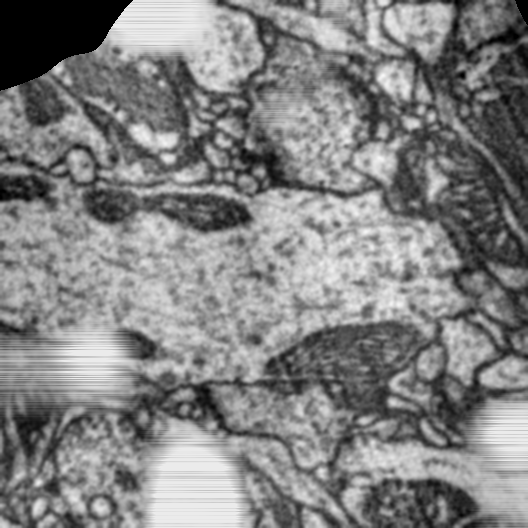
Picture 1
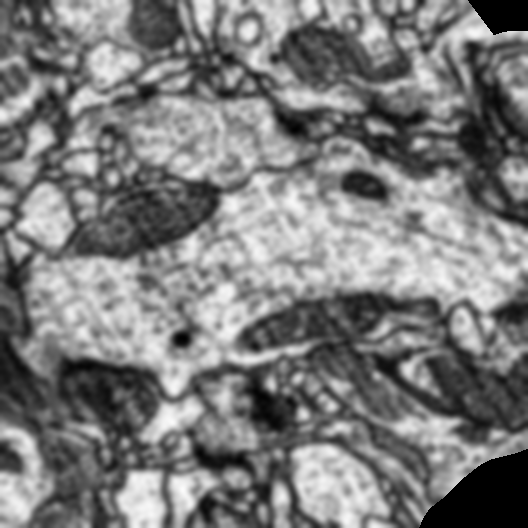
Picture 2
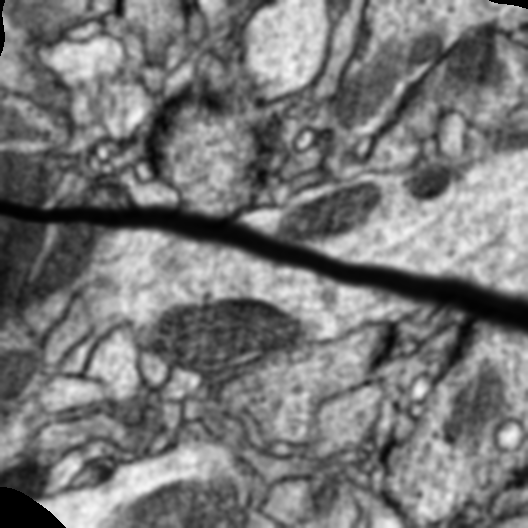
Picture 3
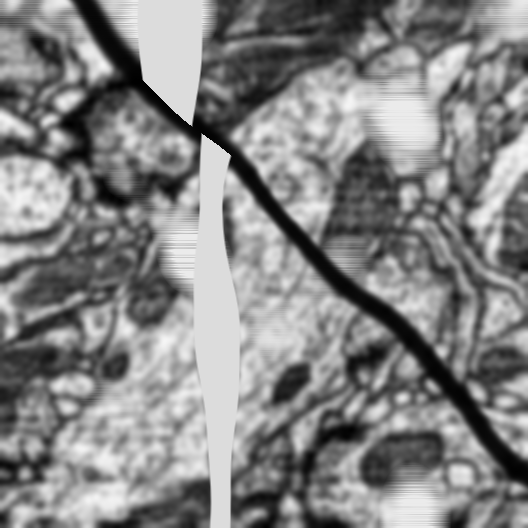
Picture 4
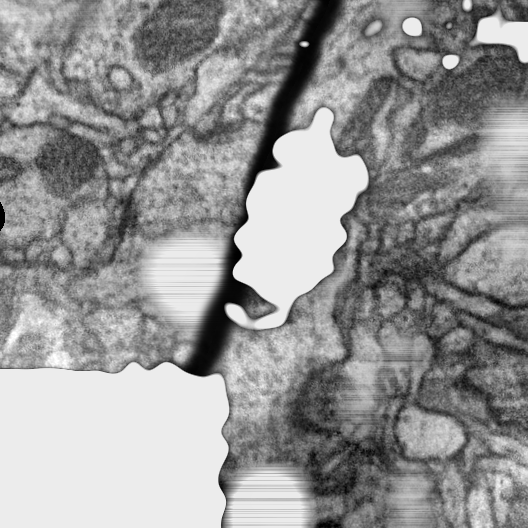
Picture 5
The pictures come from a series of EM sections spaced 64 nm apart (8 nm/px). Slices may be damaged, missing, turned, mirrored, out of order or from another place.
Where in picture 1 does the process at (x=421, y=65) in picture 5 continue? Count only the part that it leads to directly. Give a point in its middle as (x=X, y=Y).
(x=81, y=167)

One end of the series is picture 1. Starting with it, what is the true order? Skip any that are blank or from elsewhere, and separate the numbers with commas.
1, 3, 4, 2, 5

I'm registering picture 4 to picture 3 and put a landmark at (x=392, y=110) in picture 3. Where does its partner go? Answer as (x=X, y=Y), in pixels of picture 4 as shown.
(x=53, y=318)

